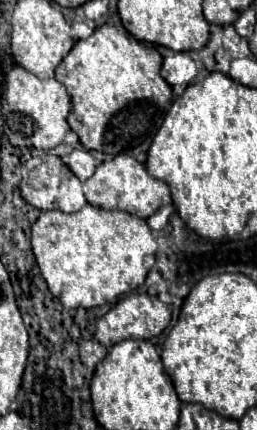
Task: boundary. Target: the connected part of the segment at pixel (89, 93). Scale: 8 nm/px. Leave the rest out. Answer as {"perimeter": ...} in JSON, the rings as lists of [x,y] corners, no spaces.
{"perimeter":[[[110,24],[98,26],[88,38],[74,44],[74,48],[56,68],[56,78],[64,84],[66,92],[72,98],[68,124],[80,136],[84,148],[102,150],[106,154],[128,154],[132,148],[140,146],[144,140],[152,138],[158,132],[166,108],[172,100],[172,86],[160,76],[160,68],[162,56],[152,44],[140,42],[126,30]]]}

